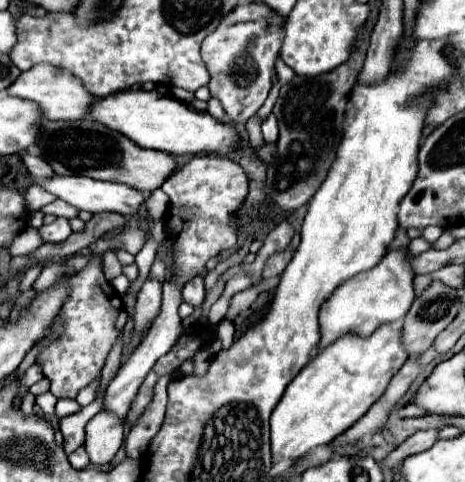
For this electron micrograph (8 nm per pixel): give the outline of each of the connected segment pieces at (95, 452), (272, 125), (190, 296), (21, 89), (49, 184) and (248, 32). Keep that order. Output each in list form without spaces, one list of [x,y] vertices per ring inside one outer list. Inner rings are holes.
[[[101,410],[85,428],[85,448],[93,466],[105,466],[123,444],[123,420],[111,410]]]
[[[269,114],[269,116],[263,120],[263,138],[265,138],[267,142],[277,142],[277,136],[279,136],[277,118],[275,118],[275,114]]]
[[[195,276],[191,282],[187,282],[187,286],[183,288],[183,300],[191,306],[199,306],[205,298],[205,286],[203,286],[203,278]]]
[[[35,66],[35,68],[23,72],[21,78],[17,78],[7,88],[7,94],[37,102],[47,120],[85,120],[85,118],[89,118],[91,106],[99,100],[83,86],[83,82],[79,78],[71,76],[67,70],[59,70],[53,66]]]
[[[55,176],[55,178],[49,178],[43,188],[51,194],[55,194],[57,198],[69,202],[71,206],[79,208],[79,210],[87,210],[91,214],[97,214],[97,212],[117,212],[117,214],[123,214],[123,216],[131,216],[135,214],[141,204],[145,202],[145,196],[141,190],[135,190],[127,184],[119,184],[119,182],[101,182],[101,180],[93,180],[93,178],[87,178],[87,176]]]
[[[243,4],[235,6],[217,26],[215,32],[211,32],[203,44],[201,44],[201,58],[211,74],[209,80],[209,92],[213,98],[217,98],[223,104],[225,110],[225,122],[241,122],[245,124],[265,102],[269,90],[271,90],[271,78],[275,76],[275,60],[281,50],[283,40],[283,24],[279,22],[279,14],[265,4]]]

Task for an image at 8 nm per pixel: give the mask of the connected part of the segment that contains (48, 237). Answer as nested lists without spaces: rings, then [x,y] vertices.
[[[55,218],[55,222],[51,224],[43,224],[39,228],[41,236],[45,242],[63,242],[69,238],[69,234],[73,232],[71,226],[69,226],[69,220],[67,218]]]

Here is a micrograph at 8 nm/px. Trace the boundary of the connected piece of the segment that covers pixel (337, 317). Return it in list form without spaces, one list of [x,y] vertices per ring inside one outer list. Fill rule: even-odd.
[[[393,250],[375,268],[339,284],[321,306],[321,314],[319,314],[321,342],[317,350],[327,348],[343,334],[357,334],[367,338],[381,324],[401,320],[415,300],[415,292],[413,292],[415,274],[409,266],[409,258],[411,256],[407,250]]]

